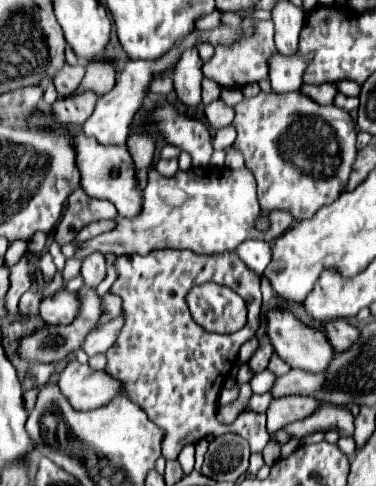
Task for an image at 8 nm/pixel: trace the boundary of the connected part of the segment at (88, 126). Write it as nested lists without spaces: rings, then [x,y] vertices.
[[[249,16],[249,18],[243,22],[243,26],[241,26],[239,32],[231,32],[231,28],[227,28],[227,26],[217,26],[217,28],[211,30],[211,32],[197,32],[197,30],[193,30],[185,40],[179,42],[177,48],[173,48],[171,52],[167,52],[163,58],[159,58],[159,60],[155,60],[155,62],[147,62],[147,60],[131,60],[131,62],[127,62],[127,66],[123,68],[121,76],[117,78],[115,88],[113,88],[111,92],[107,92],[103,98],[97,100],[95,112],[93,112],[91,118],[81,126],[81,128],[83,128],[83,134],[85,134],[85,136],[95,136],[97,142],[99,142],[99,144],[105,144],[105,146],[109,146],[109,144],[115,144],[115,146],[125,144],[125,140],[127,140],[127,136],[129,136],[131,120],[133,120],[135,112],[141,108],[143,98],[145,98],[145,94],[147,94],[147,86],[149,86],[149,82],[153,80],[151,74],[173,68],[173,66],[177,64],[177,60],[181,58],[181,54],[183,54],[187,48],[199,46],[203,40],[209,40],[213,46],[217,46],[217,44],[231,44],[231,42],[237,40],[239,36],[251,34],[253,24],[255,24],[255,18]]]

